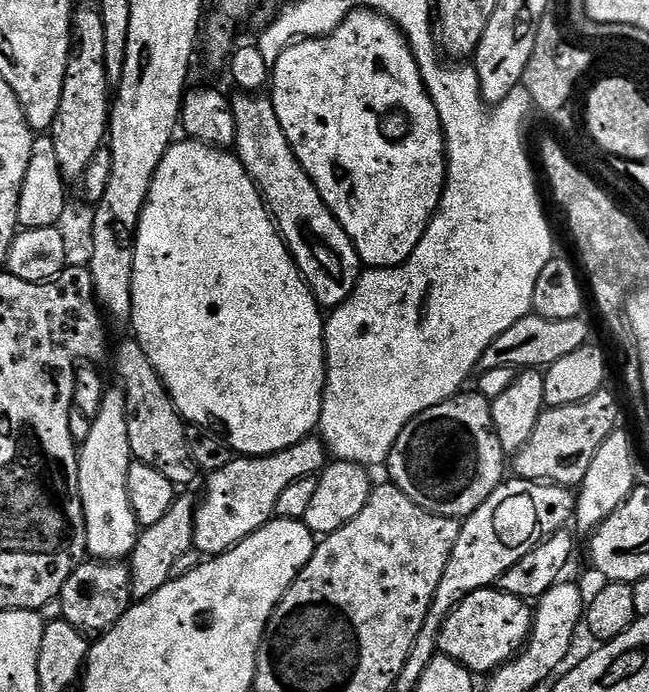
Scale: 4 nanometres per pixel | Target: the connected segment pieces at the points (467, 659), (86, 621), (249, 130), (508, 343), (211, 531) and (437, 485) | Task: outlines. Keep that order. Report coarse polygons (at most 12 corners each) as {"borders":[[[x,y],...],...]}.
{"borders":[[[496,586],[446,618],[439,651],[491,674],[528,643],[529,601]],[[85,562],[60,591],[62,619],[103,634],[128,613],[124,562]],[[231,97],[234,148],[325,309],[362,271],[271,99]],[[529,314],[498,334],[480,372],[543,370],[589,343],[580,316]],[[316,434],[233,458],[207,477],[194,548],[221,556],[276,516],[290,482],[319,477]],[[492,401],[415,416],[391,483],[439,516],[474,514],[506,479]]]}

